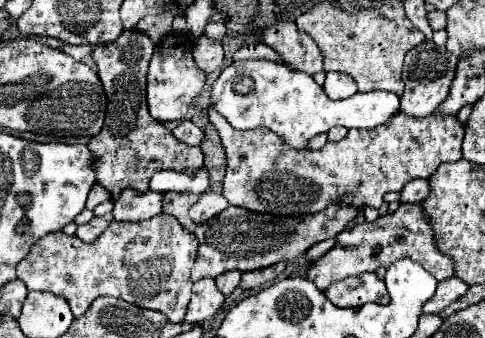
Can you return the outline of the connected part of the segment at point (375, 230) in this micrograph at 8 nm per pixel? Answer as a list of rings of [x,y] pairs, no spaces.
[[[405,203],[395,213],[379,217],[373,223],[369,223],[369,221],[357,223],[357,225],[345,229],[343,233],[339,233],[335,241],[337,241],[335,247],[321,259],[313,261],[307,271],[309,281],[313,281],[317,285],[317,289],[321,289],[321,291],[325,291],[331,283],[335,283],[339,279],[359,275],[365,271],[377,271],[377,267],[381,267],[381,265],[389,267],[391,263],[395,263],[397,259],[403,259],[403,257],[411,257],[413,261],[421,263],[437,281],[453,277],[453,261],[435,249],[433,229],[429,227],[429,223],[423,217],[421,203]]]

